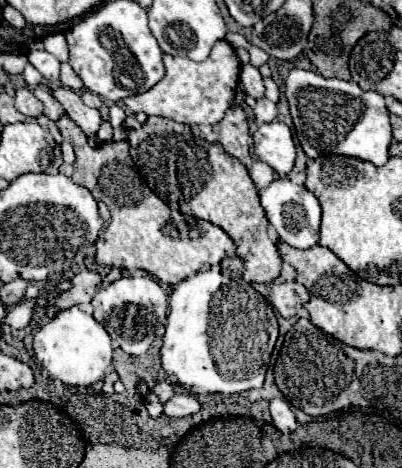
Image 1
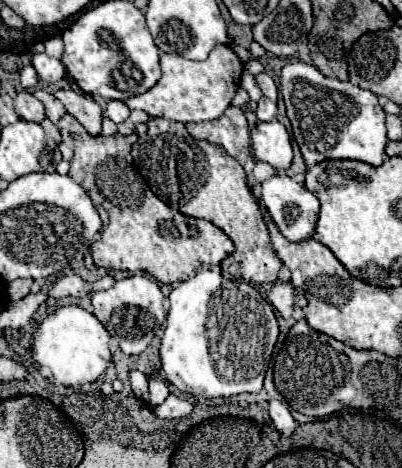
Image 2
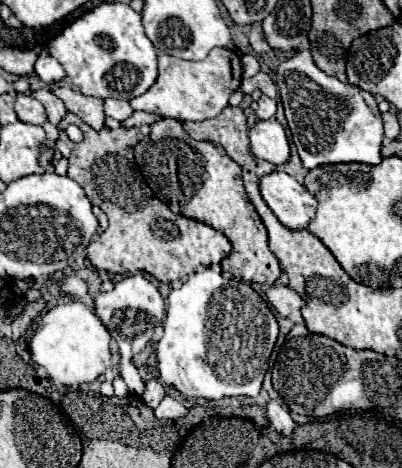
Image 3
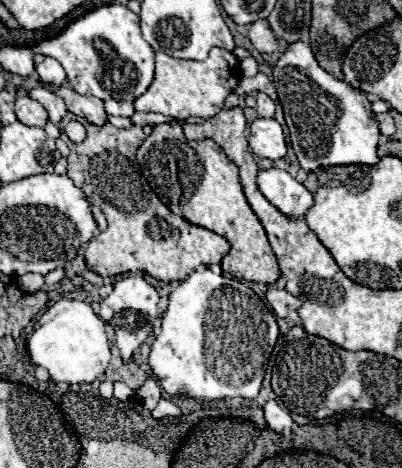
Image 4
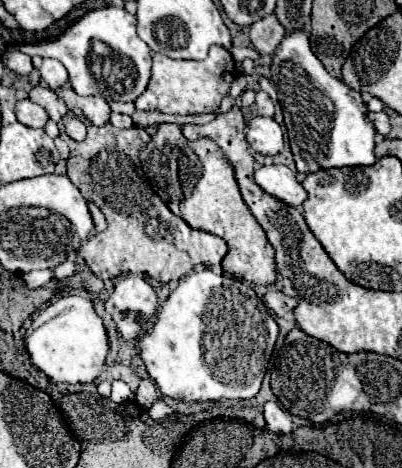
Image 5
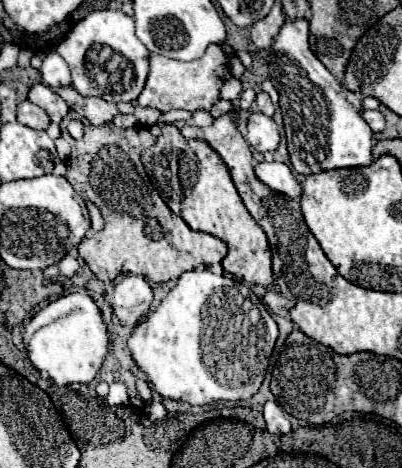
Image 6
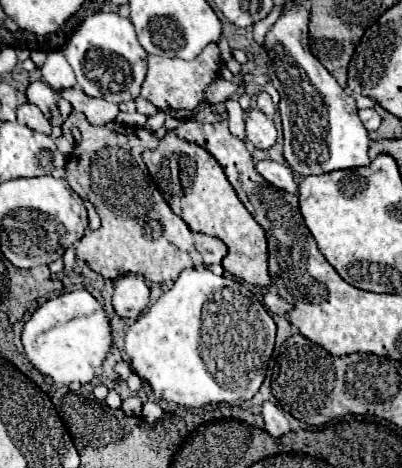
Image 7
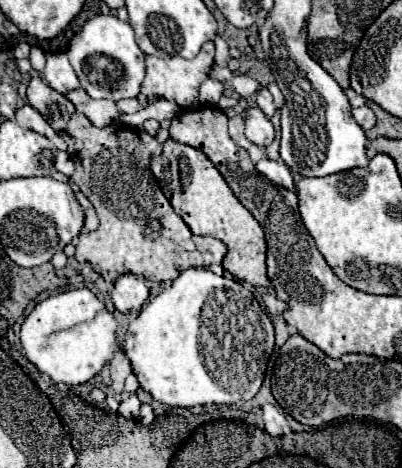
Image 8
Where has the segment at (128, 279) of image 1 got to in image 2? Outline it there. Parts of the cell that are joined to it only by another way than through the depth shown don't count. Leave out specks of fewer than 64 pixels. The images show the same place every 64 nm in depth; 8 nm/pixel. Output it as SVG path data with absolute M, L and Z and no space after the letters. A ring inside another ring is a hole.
M136 274L130 278L118 280L112 288L92 294L94 316L104 324L110 336L118 340L120 350L124 354L142 354L148 348L150 340L154 338L156 324L160 324L160 320L166 320L164 300L166 298L158 282L146 274Z

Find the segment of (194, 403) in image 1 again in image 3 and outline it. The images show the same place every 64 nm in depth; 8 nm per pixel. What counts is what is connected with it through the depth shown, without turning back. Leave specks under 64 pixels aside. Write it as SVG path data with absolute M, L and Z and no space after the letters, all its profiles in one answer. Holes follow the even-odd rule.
M166 396L160 402L160 406L154 410L154 416L156 418L172 418L172 420L176 420L176 418L182 418L186 414L188 414L188 408L182 402L174 400L172 396Z

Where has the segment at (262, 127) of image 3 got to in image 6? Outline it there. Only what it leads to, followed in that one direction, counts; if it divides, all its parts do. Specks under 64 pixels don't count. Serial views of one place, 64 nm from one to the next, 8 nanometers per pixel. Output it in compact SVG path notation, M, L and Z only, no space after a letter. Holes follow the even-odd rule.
M260 112L250 114L246 140L260 154L274 152L278 148L278 144L280 144L280 132L278 132L276 122L272 118L260 114Z

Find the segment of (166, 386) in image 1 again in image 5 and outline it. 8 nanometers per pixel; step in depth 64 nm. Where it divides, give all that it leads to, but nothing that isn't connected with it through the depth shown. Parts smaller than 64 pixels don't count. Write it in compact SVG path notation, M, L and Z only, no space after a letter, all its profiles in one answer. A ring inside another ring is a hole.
M146 378L140 382L138 386L138 392L136 392L136 400L140 406L144 406L146 410L158 400L158 388L156 388L156 382L152 378Z

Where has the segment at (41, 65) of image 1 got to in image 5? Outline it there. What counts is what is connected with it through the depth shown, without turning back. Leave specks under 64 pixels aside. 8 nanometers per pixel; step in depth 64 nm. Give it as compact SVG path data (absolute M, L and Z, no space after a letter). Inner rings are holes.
M44 58L42 66L40 66L40 76L42 76L42 82L52 90L58 90L60 86L64 86L68 82L68 72L66 72L64 64L54 58Z

